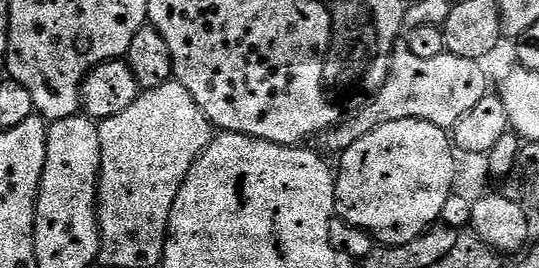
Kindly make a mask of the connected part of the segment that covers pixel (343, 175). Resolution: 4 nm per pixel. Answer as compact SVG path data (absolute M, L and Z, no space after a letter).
M424 120L385 122L377 126L365 138L357 138L338 157L335 177L335 215L365 230L380 245L413 242L420 234L442 217L445 202L451 197L455 178L455 148L448 129L433 126Z

